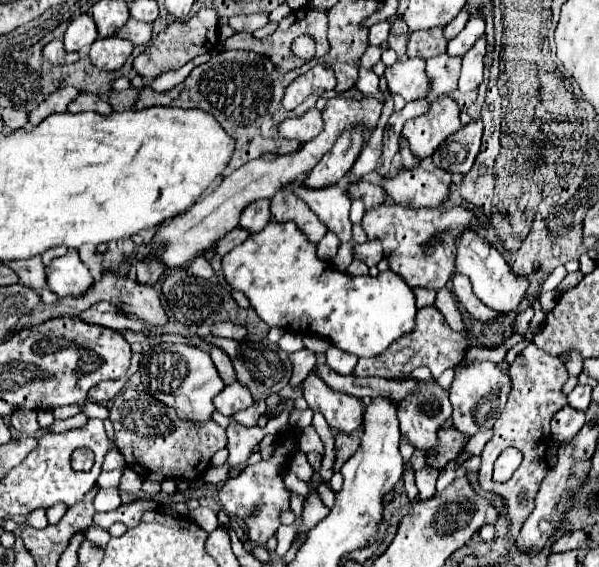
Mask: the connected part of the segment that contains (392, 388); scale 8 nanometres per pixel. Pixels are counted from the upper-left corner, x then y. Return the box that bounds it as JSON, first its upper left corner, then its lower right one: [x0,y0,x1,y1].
[312,364,416,404]

